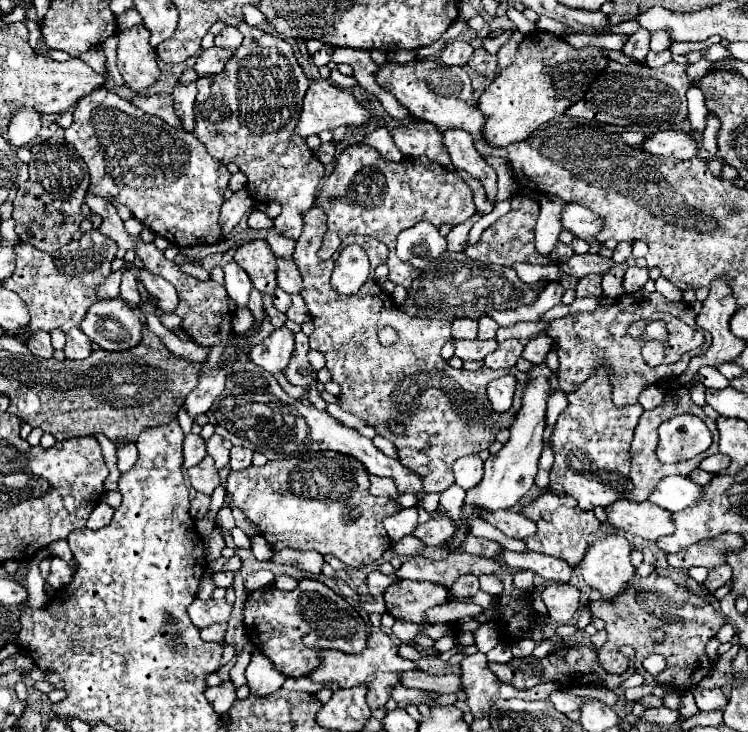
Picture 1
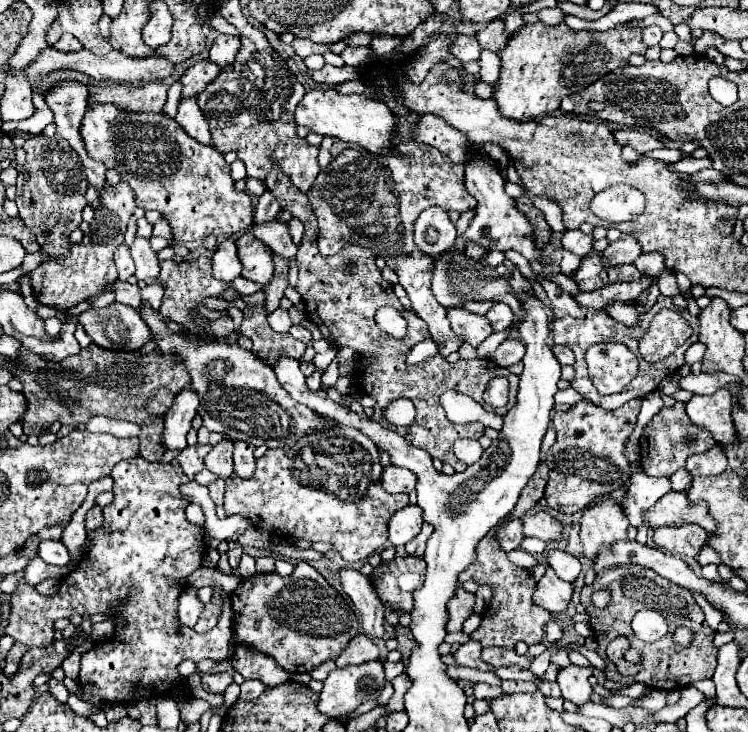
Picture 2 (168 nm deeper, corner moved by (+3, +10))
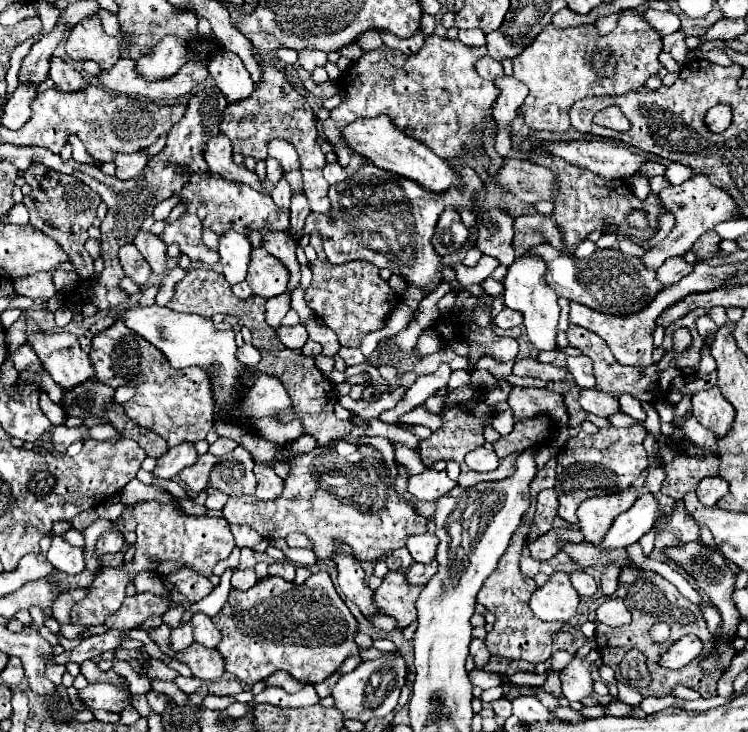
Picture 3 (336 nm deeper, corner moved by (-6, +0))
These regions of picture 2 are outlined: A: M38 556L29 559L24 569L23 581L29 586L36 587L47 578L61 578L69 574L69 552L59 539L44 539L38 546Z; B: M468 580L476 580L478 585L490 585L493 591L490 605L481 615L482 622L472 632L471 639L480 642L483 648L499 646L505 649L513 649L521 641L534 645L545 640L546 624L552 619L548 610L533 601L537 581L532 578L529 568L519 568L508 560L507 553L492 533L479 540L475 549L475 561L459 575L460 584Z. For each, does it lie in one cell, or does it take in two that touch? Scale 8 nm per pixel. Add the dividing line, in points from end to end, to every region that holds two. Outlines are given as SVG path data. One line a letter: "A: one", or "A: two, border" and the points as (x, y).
A: two, border (38, 556), (48, 564), (66, 565)
B: one

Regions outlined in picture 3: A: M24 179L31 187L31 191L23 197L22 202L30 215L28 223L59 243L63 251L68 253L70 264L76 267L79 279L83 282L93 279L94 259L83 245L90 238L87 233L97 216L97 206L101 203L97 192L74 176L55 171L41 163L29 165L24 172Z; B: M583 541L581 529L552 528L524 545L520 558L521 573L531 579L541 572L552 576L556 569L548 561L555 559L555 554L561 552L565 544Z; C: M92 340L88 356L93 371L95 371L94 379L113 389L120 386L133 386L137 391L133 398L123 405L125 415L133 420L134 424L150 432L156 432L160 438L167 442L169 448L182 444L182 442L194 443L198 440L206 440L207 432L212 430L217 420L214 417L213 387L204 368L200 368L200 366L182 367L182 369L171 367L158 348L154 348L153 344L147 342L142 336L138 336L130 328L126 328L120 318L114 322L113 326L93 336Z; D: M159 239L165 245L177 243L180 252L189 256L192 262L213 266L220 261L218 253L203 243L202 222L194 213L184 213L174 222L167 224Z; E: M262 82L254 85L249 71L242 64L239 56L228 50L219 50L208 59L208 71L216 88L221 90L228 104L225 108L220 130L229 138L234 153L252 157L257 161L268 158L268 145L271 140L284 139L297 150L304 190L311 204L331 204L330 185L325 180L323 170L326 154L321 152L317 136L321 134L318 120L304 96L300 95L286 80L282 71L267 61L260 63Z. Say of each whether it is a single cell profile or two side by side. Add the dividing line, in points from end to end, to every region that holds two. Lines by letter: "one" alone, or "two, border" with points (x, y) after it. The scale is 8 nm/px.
A: one
B: two, border (527, 544), (529, 554), (534, 559), (547, 561)
C: one
D: one
E: two, border (255, 85), (253, 91), (246, 97), (228, 104)

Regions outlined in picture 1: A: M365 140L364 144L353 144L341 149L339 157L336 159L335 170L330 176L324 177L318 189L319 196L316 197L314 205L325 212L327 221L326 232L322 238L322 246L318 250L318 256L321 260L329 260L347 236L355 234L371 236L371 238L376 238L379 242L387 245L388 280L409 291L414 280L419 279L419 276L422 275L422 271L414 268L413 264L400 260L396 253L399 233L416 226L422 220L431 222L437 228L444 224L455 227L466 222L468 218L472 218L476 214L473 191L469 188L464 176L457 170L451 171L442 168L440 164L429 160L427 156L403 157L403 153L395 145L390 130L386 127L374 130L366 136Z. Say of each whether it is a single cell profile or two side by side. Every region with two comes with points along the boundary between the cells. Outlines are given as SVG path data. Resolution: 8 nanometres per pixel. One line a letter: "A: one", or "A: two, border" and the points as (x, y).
A: two, border (365, 143), (374, 147), (386, 159), (398, 161), (404, 157)

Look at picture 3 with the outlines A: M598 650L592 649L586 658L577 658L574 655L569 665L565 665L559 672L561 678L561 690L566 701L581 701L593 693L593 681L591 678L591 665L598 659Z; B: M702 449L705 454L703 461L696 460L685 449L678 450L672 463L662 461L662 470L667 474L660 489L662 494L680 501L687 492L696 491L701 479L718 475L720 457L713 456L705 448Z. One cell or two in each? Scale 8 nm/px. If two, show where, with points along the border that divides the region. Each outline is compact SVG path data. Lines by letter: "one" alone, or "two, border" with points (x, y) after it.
A: one
B: one

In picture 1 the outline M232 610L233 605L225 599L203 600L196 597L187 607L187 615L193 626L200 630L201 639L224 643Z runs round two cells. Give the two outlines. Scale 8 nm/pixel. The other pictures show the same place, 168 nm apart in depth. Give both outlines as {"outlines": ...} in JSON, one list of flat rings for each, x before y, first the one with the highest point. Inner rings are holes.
{"outlines":[[[196,597,192,604,187,607,187,615,189,615,193,626,202,630,210,624,228,622,232,610,233,605,225,599,203,600]],[[228,622,210,624,210,626,206,626,206,628,200,630,201,639,205,640,205,642,224,643,227,627]]]}

